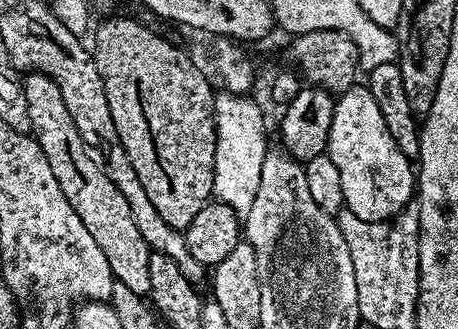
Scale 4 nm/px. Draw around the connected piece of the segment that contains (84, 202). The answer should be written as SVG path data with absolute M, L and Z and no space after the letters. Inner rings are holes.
M47 73L25 74L24 96L30 117L30 131L34 136L40 152L50 161L50 169L58 180L62 193L66 193L66 201L78 213L82 225L90 232L90 237L102 249L106 257L106 265L110 265L112 278L117 283L126 285L126 289L138 293L142 297L151 292L150 257L152 251L146 245L142 233L138 233L138 225L134 225L134 216L130 213L130 205L118 189L114 189L114 181L106 177L103 166L92 160L93 152L89 144L78 133L74 126L74 117L70 117L70 109L66 109L64 88Z

